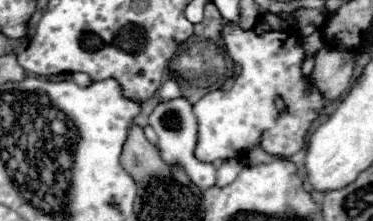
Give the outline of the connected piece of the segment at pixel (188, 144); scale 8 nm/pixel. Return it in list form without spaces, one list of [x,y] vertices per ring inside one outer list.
[[[175,98],[171,102],[159,104],[149,116],[149,126],[159,136],[159,152],[161,152],[165,162],[181,164],[185,168],[187,176],[193,180],[193,184],[197,184],[201,190],[215,186],[215,178],[217,178],[215,166],[199,162],[193,156],[193,150],[195,150],[195,144],[197,144],[197,120],[195,120],[195,114],[193,114],[193,106],[185,98]]]

